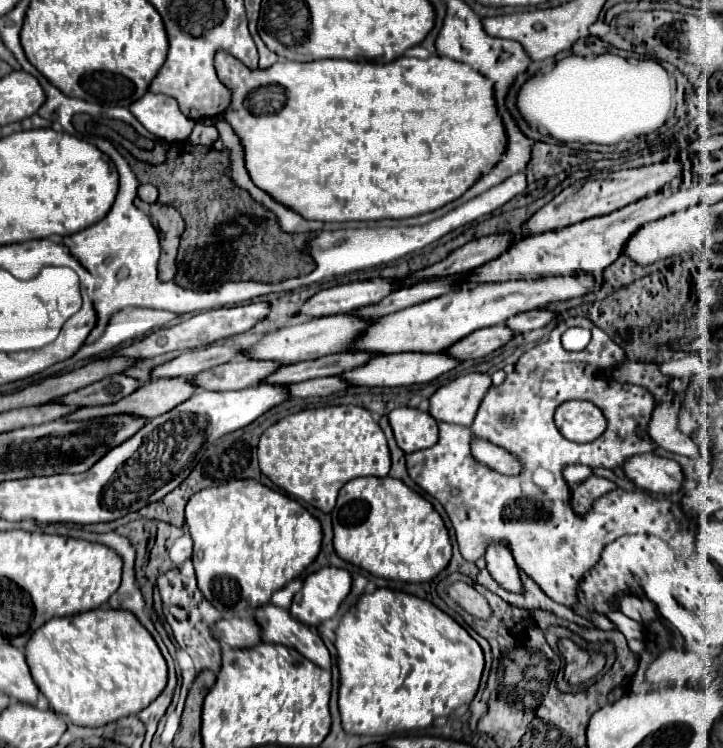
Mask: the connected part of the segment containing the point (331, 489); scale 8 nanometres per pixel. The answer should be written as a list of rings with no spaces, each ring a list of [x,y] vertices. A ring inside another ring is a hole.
[[[324,406],[290,414],[266,428],[258,444],[258,462],[262,474],[278,488],[322,512],[330,512],[336,504],[338,490],[346,482],[360,476],[388,476],[390,450],[382,428],[366,408]]]

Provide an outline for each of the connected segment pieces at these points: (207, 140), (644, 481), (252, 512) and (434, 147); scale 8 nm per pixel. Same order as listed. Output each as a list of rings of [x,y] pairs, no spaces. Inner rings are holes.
[[[196,124],[188,142],[190,144],[204,144],[204,146],[212,146],[218,140],[218,130],[216,126],[208,126],[208,124]]]
[[[656,454],[630,456],[624,464],[624,474],[642,490],[670,494],[682,486],[682,470],[678,462]]]
[[[234,480],[194,494],[186,504],[186,528],[194,540],[198,588],[224,616],[242,616],[270,604],[274,592],[286,588],[316,560],[322,544],[320,522],[304,506],[256,480]]]
[[[218,52],[214,58],[218,78],[232,90],[232,104],[222,114],[224,120],[232,124],[238,132],[244,150],[246,150],[246,168],[254,184],[274,196],[278,202],[290,206],[308,220],[320,222],[344,222],[344,220],[382,220],[382,218],[408,218],[432,212],[444,204],[460,198],[466,188],[478,182],[478,176],[502,160],[502,148],[506,148],[506,128],[496,108],[494,86],[482,72],[450,60],[444,56],[430,56],[426,60],[402,56],[390,64],[370,64],[370,62],[348,62],[348,60],[320,60],[320,62],[290,62],[282,60],[270,66],[268,70],[250,72],[242,62],[238,62],[228,52]]]

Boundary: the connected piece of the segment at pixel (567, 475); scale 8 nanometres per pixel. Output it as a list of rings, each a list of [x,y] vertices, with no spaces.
[[[572,464],[572,466],[566,466],[562,470],[562,476],[568,484],[574,484],[574,482],[582,482],[586,480],[588,476],[592,474],[592,470],[588,466],[580,466],[580,464]]]

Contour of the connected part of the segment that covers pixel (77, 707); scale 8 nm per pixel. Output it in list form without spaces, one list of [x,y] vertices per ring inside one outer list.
[[[110,606],[46,622],[42,628],[38,628],[38,632],[34,632],[24,650],[34,682],[50,700],[52,710],[68,716],[70,722],[78,726],[96,728],[130,714],[138,714],[162,694],[168,682],[166,660],[152,634],[132,612],[116,610]]]

